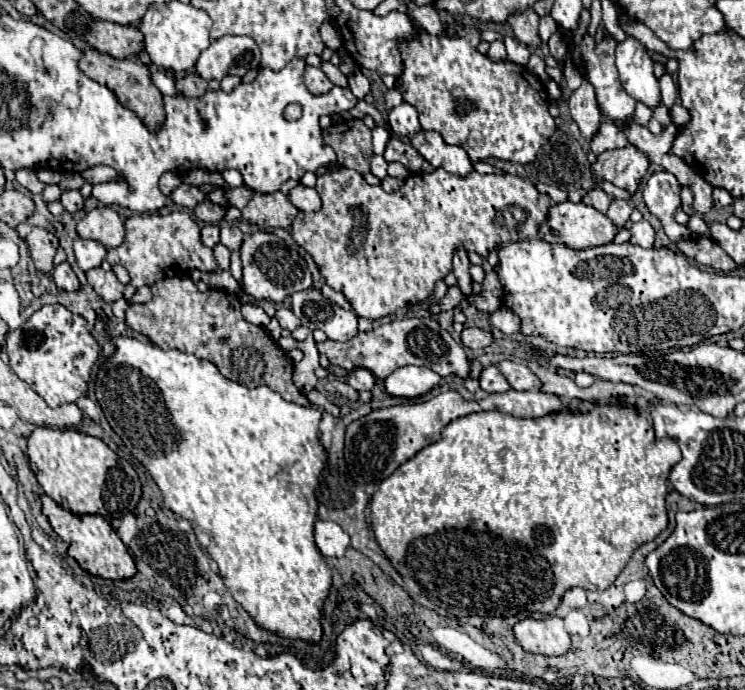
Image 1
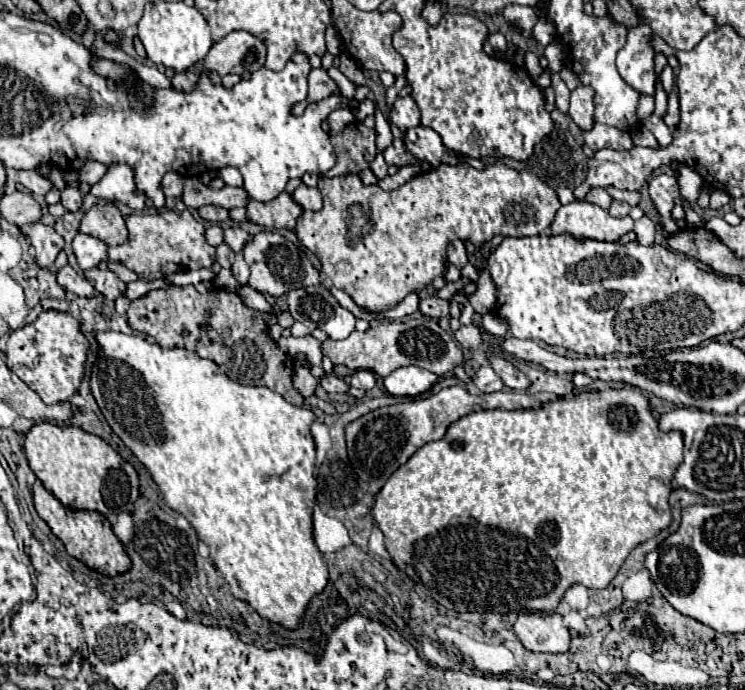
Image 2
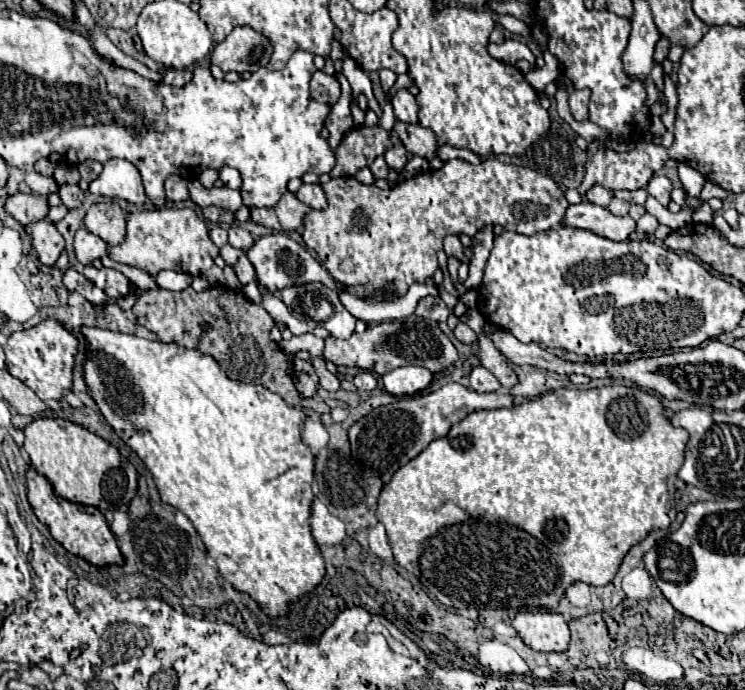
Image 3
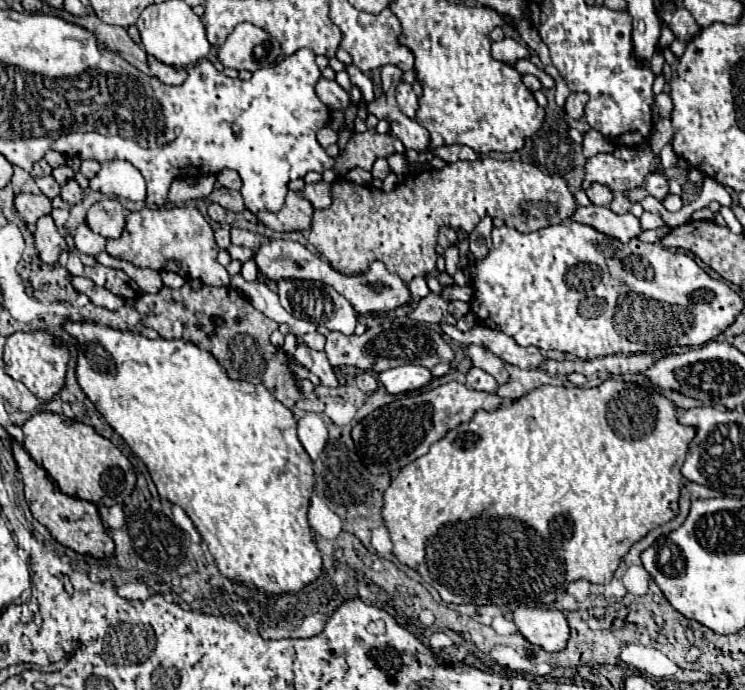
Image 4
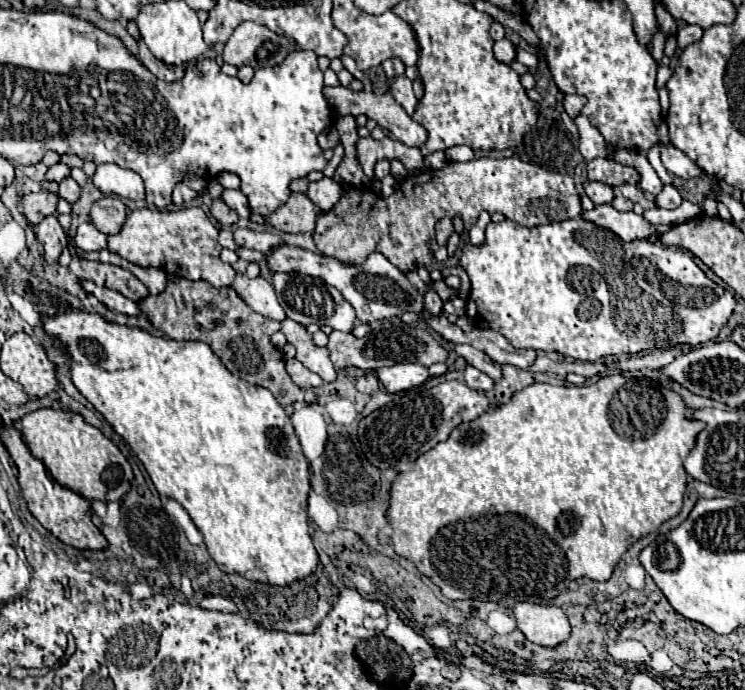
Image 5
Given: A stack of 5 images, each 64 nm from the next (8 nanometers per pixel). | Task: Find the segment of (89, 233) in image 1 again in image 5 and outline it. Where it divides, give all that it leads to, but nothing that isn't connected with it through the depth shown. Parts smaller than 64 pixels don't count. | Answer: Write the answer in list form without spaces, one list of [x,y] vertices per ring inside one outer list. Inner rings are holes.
[[[106,196],[94,202],[90,210],[94,226],[104,234],[116,234],[126,220],[126,204],[116,196]]]

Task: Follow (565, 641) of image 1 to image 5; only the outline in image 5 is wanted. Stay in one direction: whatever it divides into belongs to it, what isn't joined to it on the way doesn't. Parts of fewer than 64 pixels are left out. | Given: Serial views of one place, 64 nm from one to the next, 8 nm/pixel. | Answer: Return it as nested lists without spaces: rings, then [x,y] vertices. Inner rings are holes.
[[[518,602],[512,612],[520,632],[534,644],[550,648],[570,638],[568,618],[558,606]]]

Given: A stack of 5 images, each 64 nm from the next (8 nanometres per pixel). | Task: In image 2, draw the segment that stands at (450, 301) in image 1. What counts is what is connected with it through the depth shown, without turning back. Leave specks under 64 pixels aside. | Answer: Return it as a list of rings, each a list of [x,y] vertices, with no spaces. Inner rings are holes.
[[[424,296],[420,300],[420,312],[426,316],[426,318],[434,318],[434,320],[440,320],[444,316],[448,316],[448,302],[446,300],[440,300],[436,296]]]

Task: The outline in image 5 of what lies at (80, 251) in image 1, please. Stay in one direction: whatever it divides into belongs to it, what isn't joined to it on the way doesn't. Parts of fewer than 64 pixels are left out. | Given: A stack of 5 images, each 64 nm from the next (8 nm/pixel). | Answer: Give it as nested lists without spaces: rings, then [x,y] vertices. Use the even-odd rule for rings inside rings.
[[[82,220],[78,230],[76,230],[76,236],[74,236],[74,242],[78,248],[82,248],[84,252],[92,252],[92,250],[102,250],[108,246],[108,236],[102,234],[94,224],[92,220]]]

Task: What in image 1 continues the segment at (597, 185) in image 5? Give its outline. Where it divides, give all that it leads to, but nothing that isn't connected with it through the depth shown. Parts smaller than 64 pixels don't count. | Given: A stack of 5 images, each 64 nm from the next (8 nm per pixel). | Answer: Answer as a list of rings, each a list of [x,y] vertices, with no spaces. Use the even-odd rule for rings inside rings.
[[[594,188],[594,190],[590,190],[590,192],[582,198],[582,202],[584,202],[584,204],[590,204],[590,206],[594,206],[596,210],[600,210],[600,212],[606,214],[612,198],[610,198],[602,188]]]

